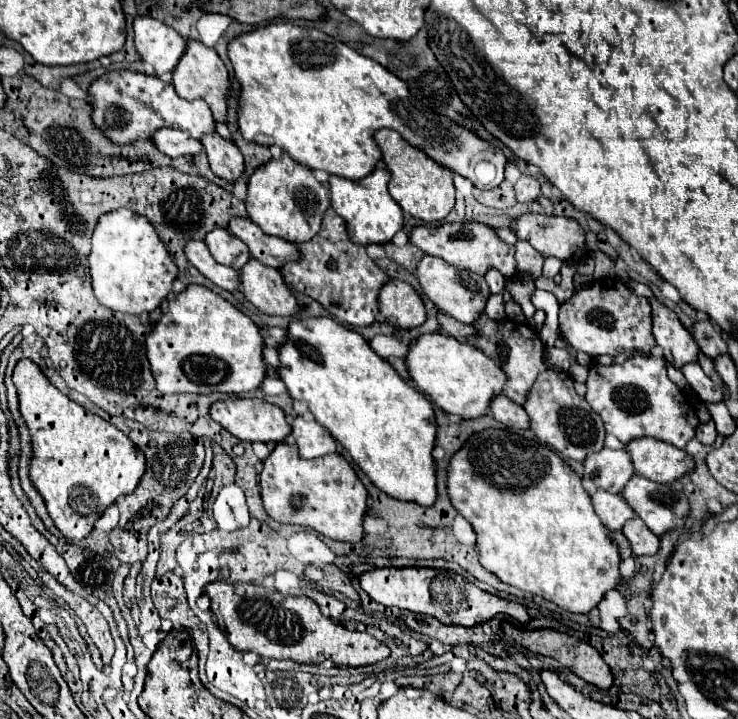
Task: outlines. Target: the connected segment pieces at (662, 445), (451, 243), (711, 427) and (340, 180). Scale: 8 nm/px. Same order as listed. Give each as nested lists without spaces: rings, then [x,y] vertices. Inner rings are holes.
[[[642,437],[626,445],[638,475],[656,483],[674,483],[694,471],[694,457],[666,441]]]
[[[442,223],[440,227],[432,225],[420,225],[414,227],[410,233],[410,243],[420,247],[426,255],[440,257],[446,263],[458,267],[458,269],[468,269],[478,275],[486,275],[490,269],[498,269],[506,279],[516,277],[516,259],[514,259],[514,245],[506,245],[502,239],[498,239],[496,229],[484,223]]]
[[[713,420],[708,421],[708,423],[704,423],[704,425],[700,425],[698,427],[698,435],[696,435],[696,439],[700,441],[700,443],[704,443],[704,445],[712,445],[714,441],[716,441],[716,425]]]
[[[376,167],[368,177],[360,181],[350,181],[344,177],[330,177],[330,197],[332,209],[344,219],[348,235],[356,245],[384,245],[404,227],[404,213],[400,205],[388,193],[390,173],[384,167]]]

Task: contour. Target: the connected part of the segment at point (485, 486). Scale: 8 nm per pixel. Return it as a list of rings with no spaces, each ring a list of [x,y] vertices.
[[[508,429],[474,433],[458,455],[454,455],[454,461],[450,461],[448,493],[456,511],[472,523],[478,535],[480,563],[500,581],[554,601],[570,613],[592,611],[606,591],[616,589],[622,581],[618,545],[594,513],[592,499],[582,487],[580,475],[540,441]]]

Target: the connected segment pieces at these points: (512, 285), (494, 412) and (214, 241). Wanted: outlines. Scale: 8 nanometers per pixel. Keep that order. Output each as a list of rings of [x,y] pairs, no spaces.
[[[516,277],[514,281],[506,283],[506,291],[510,293],[510,297],[522,307],[522,310],[527,318],[534,315],[536,308],[530,303],[530,297],[534,295],[536,287],[532,279],[524,279],[524,277]]]
[[[498,395],[492,405],[490,405],[490,415],[500,421],[506,427],[512,429],[528,429],[530,427],[530,419],[524,411],[524,407],[516,405],[514,401],[510,401],[506,395]]]
[[[214,229],[206,235],[206,245],[214,259],[222,265],[242,269],[250,261],[250,251],[242,239],[232,235],[228,229]]]

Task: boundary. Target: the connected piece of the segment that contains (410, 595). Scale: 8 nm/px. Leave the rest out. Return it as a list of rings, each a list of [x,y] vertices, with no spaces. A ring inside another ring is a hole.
[[[424,567],[372,569],[372,571],[366,571],[364,575],[360,575],[360,585],[380,605],[432,615],[446,625],[474,627],[482,621],[494,619],[498,613],[506,613],[506,615],[514,617],[518,623],[530,621],[530,615],[522,605],[512,603],[512,601],[508,603],[506,599],[490,595],[490,593],[478,589],[474,583],[468,583],[462,575],[458,575],[454,571],[424,569]]]

